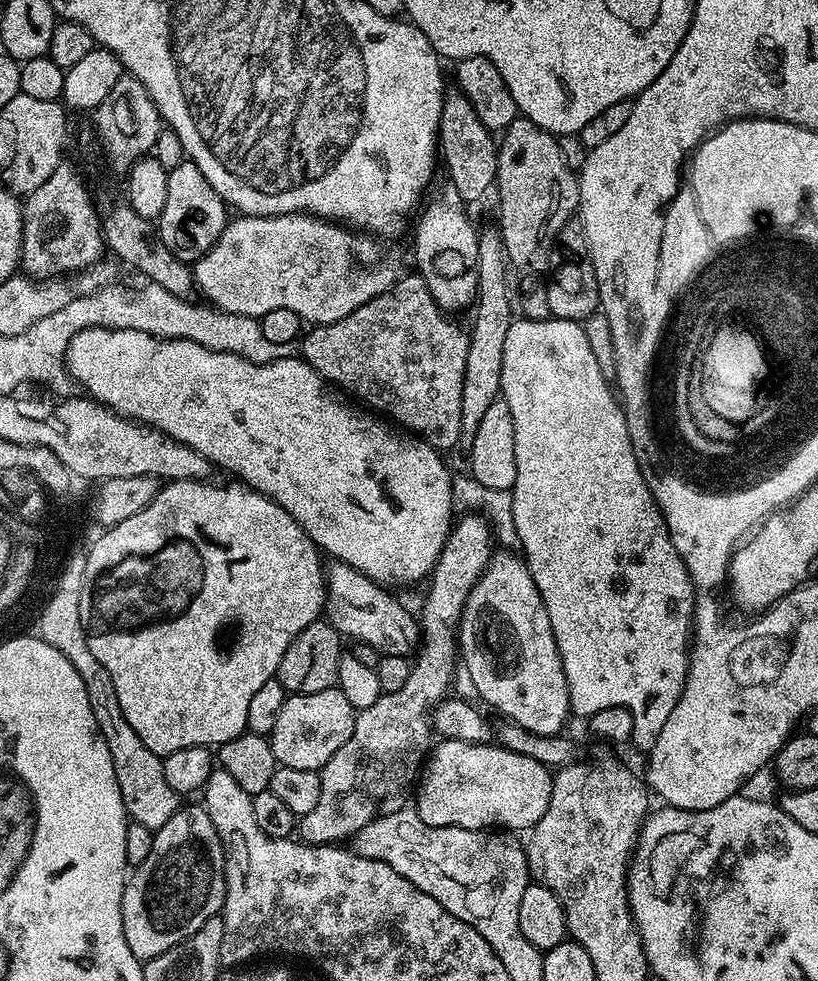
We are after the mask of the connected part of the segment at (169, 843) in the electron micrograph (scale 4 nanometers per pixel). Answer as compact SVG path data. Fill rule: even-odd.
M185 803L167 822L154 832L154 846L146 862L131 869L124 885L122 930L130 950L142 962L153 960L158 954L170 950L178 942L190 938L206 918L217 915L224 906L224 844L218 838L210 814L199 803Z

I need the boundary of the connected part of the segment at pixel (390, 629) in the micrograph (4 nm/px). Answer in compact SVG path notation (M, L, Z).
M332 562L326 568L326 595L324 612L328 623L335 626L341 637L352 642L369 644L386 656L411 657L422 643L419 619L412 616L391 596L385 585L366 578L349 564Z

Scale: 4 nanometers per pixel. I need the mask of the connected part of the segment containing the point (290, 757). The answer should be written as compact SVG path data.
M327 688L318 690L318 694L292 694L287 697L278 710L278 722L274 722L274 730L271 734L272 749L277 765L281 768L294 766L294 770L314 770L319 772L334 758L334 750L339 750L341 746L346 746L350 734L354 730L357 709L346 702L346 694L342 694L339 688Z

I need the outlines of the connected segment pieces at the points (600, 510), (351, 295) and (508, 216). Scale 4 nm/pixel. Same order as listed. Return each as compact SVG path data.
M555 318L513 319L510 334L506 334L500 395L506 406L510 406L510 414L514 418L516 481L510 490L512 528L520 539L519 551L534 578L534 586L538 586L538 594L542 594L546 614L550 614L550 626L554 630L554 638L560 648L562 666L592 668L592 672L596 672L596 668L600 668L600 672L628 672L628 705L625 709L630 710L633 721L638 722L639 733L641 730L642 733L648 734L648 737L654 738L662 730L664 720L670 718L670 713L673 712L688 677L690 661L688 634L690 638L694 628L696 589L692 587L692 575L686 570L678 550L674 550L674 542L670 542L668 527L638 466L638 458L634 458L634 446L630 446L630 434L626 430L626 418L621 401L613 385L606 378L602 378L602 370L598 370L598 361L590 351L583 323Z
M302 212L288 216L237 215L229 219L218 242L202 259L194 264L194 284L203 299L219 311L231 312L233 317L261 317L270 310L294 310L301 321L312 326L333 324L346 314L354 314L358 306L378 298L398 279L396 260L383 248L375 235L353 231L340 222L333 222Z
M518 116L499 137L494 188L500 191L498 227L509 265L515 271L547 273L548 256L544 251L580 207L580 181L573 168L562 162L559 139Z

